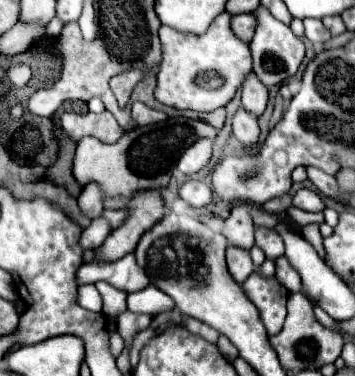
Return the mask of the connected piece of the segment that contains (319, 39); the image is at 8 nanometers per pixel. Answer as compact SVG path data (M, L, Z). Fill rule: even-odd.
M303 20L303 22L305 22L305 36L315 46L315 50L319 50L327 40L333 38L321 20Z

